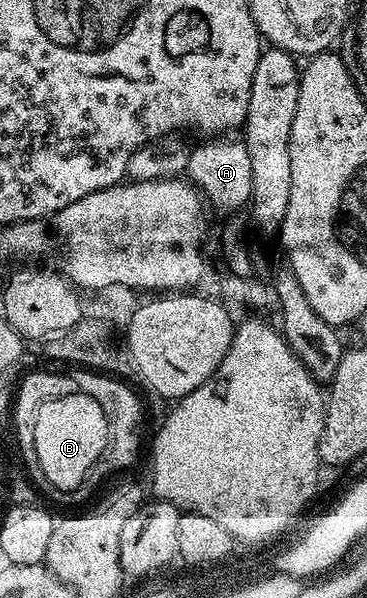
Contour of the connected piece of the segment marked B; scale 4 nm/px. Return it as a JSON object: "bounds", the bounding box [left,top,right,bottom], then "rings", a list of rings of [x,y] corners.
{"bounds":[34,393,107,487],"rings":[[[81,393],[48,401],[38,411],[38,423],[34,426],[34,445],[40,447],[40,463],[44,463],[44,471],[48,471],[48,479],[52,483],[60,483],[60,487],[76,487],[80,483],[80,475],[88,471],[98,461],[99,455],[106,448],[107,425],[102,408],[94,398]]]}

